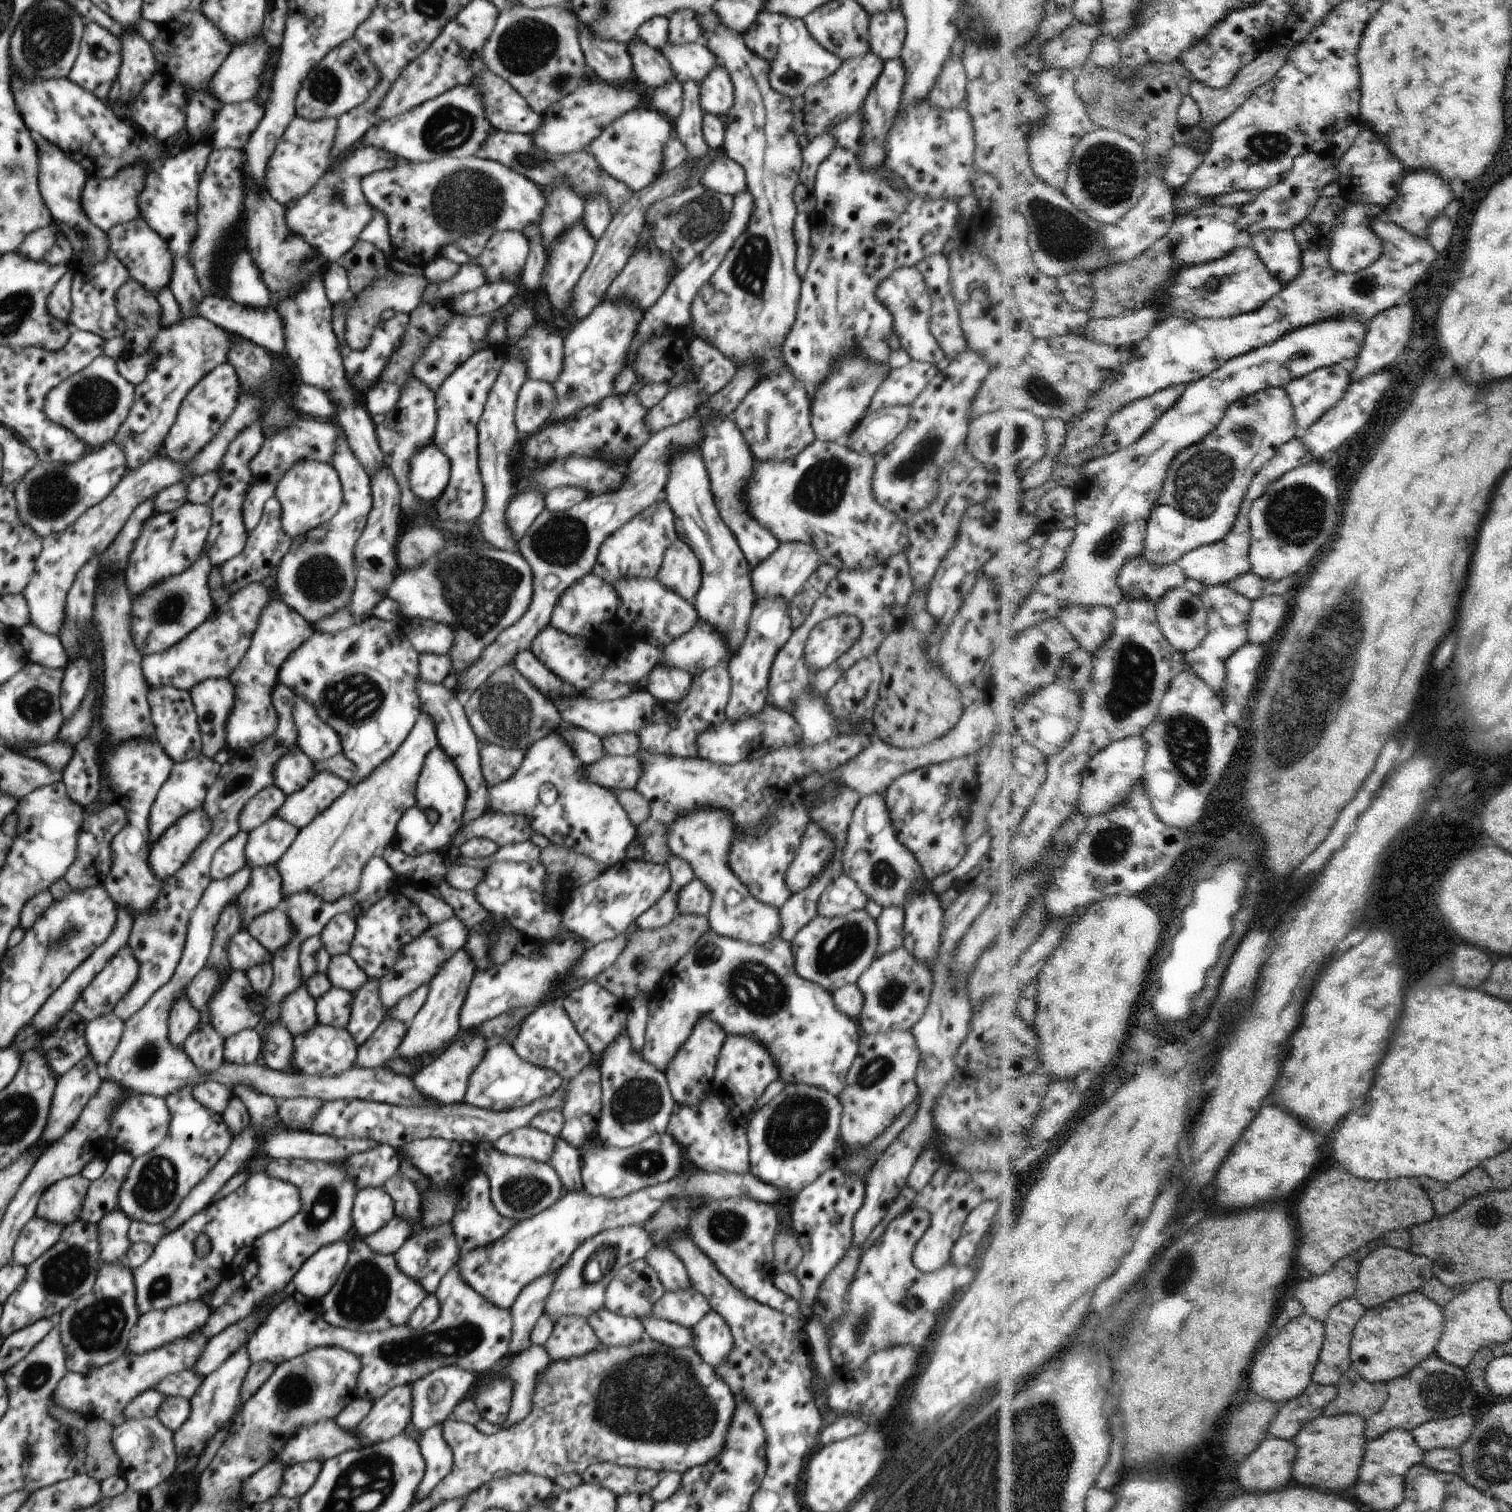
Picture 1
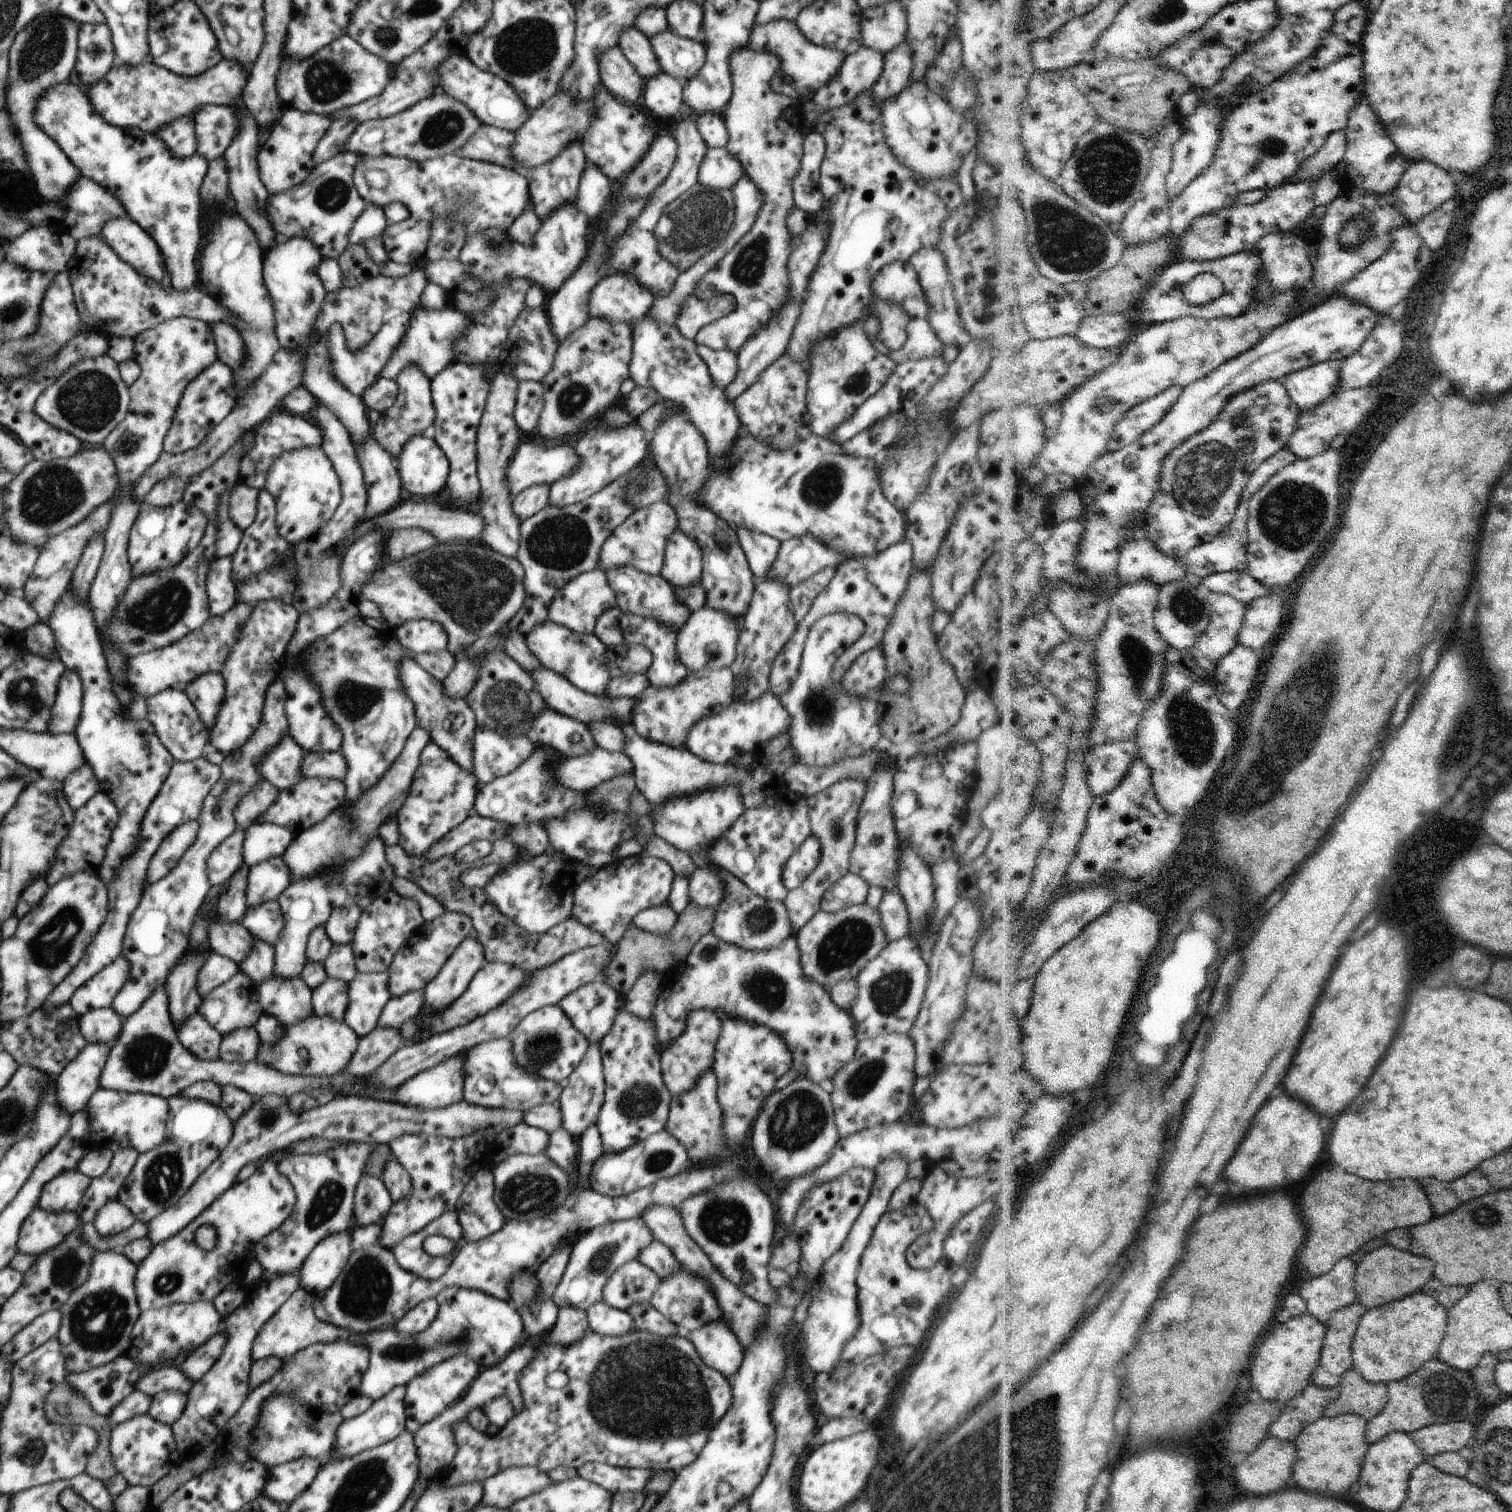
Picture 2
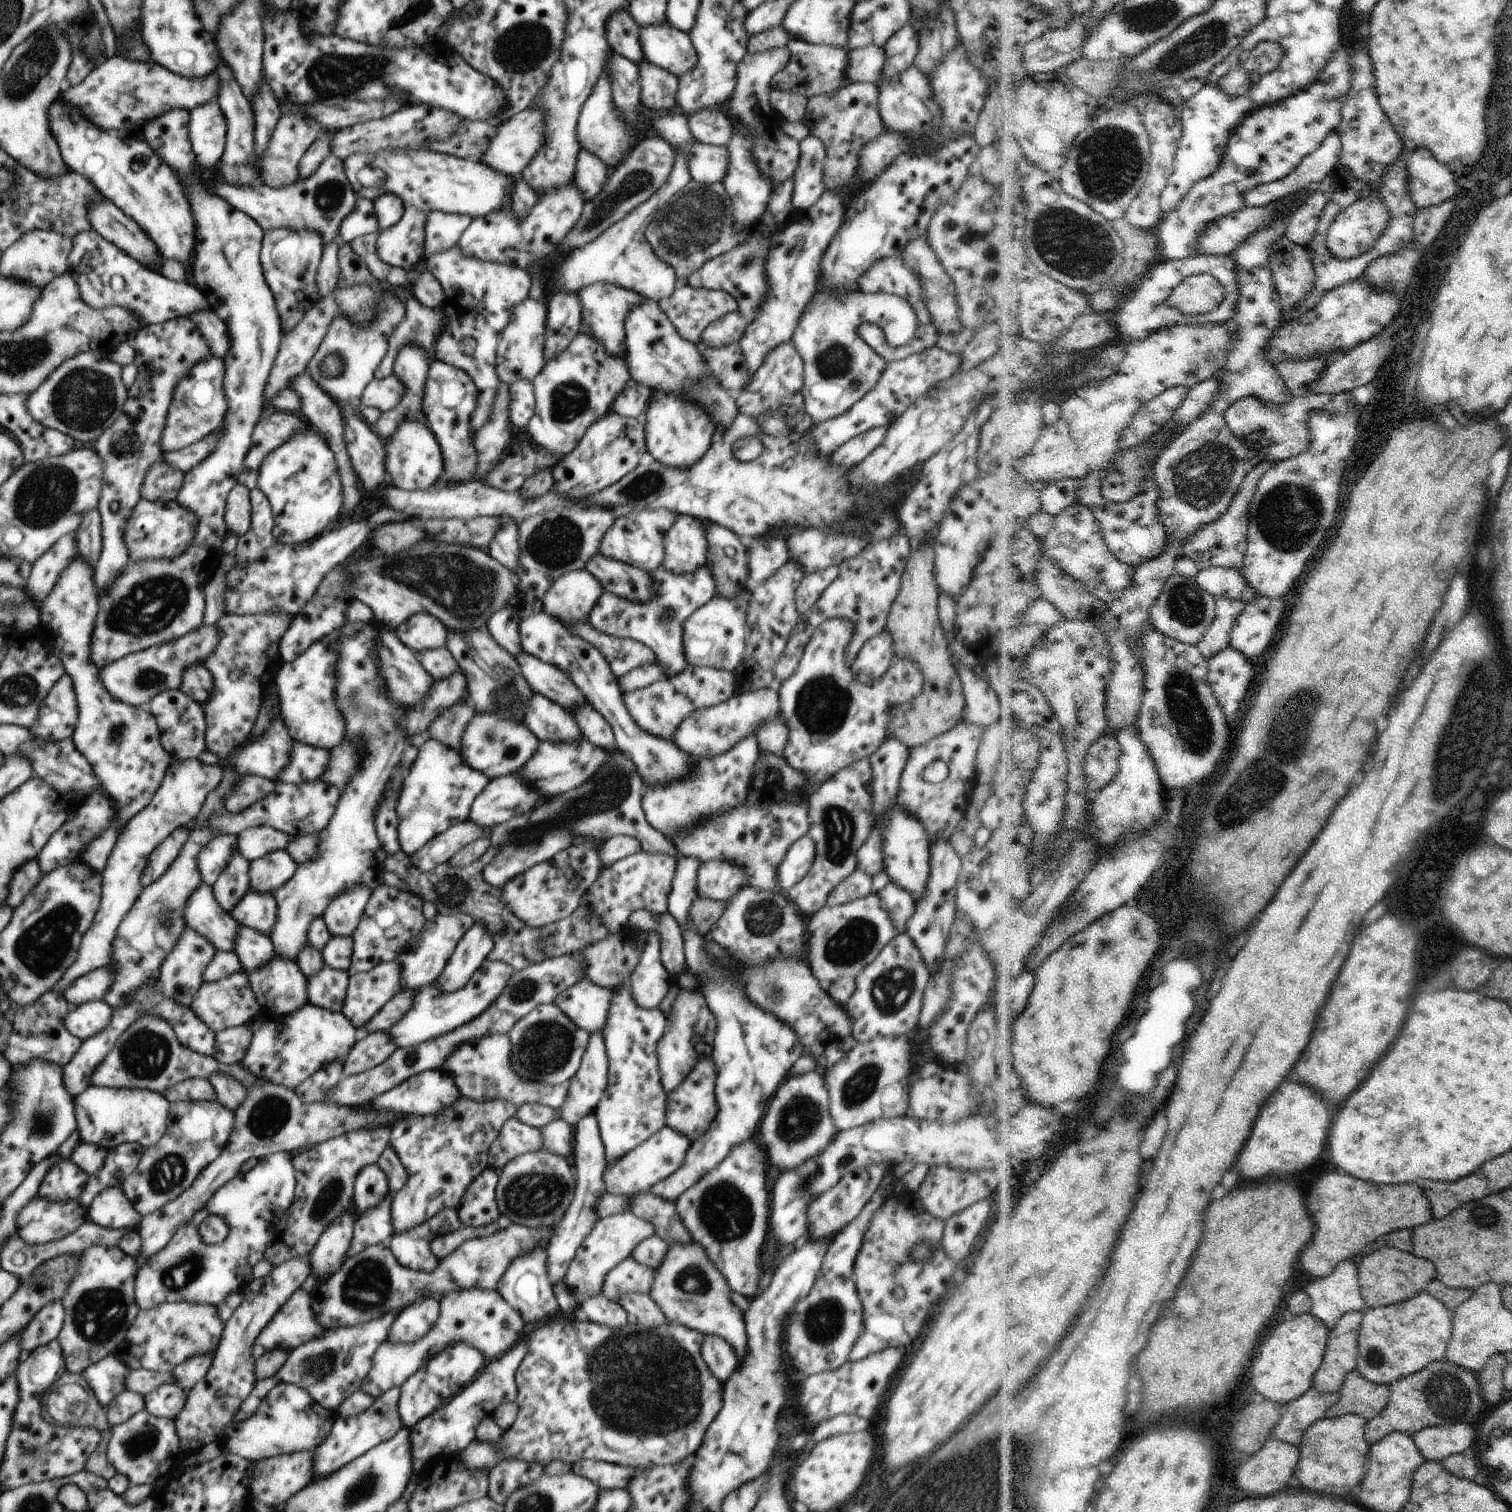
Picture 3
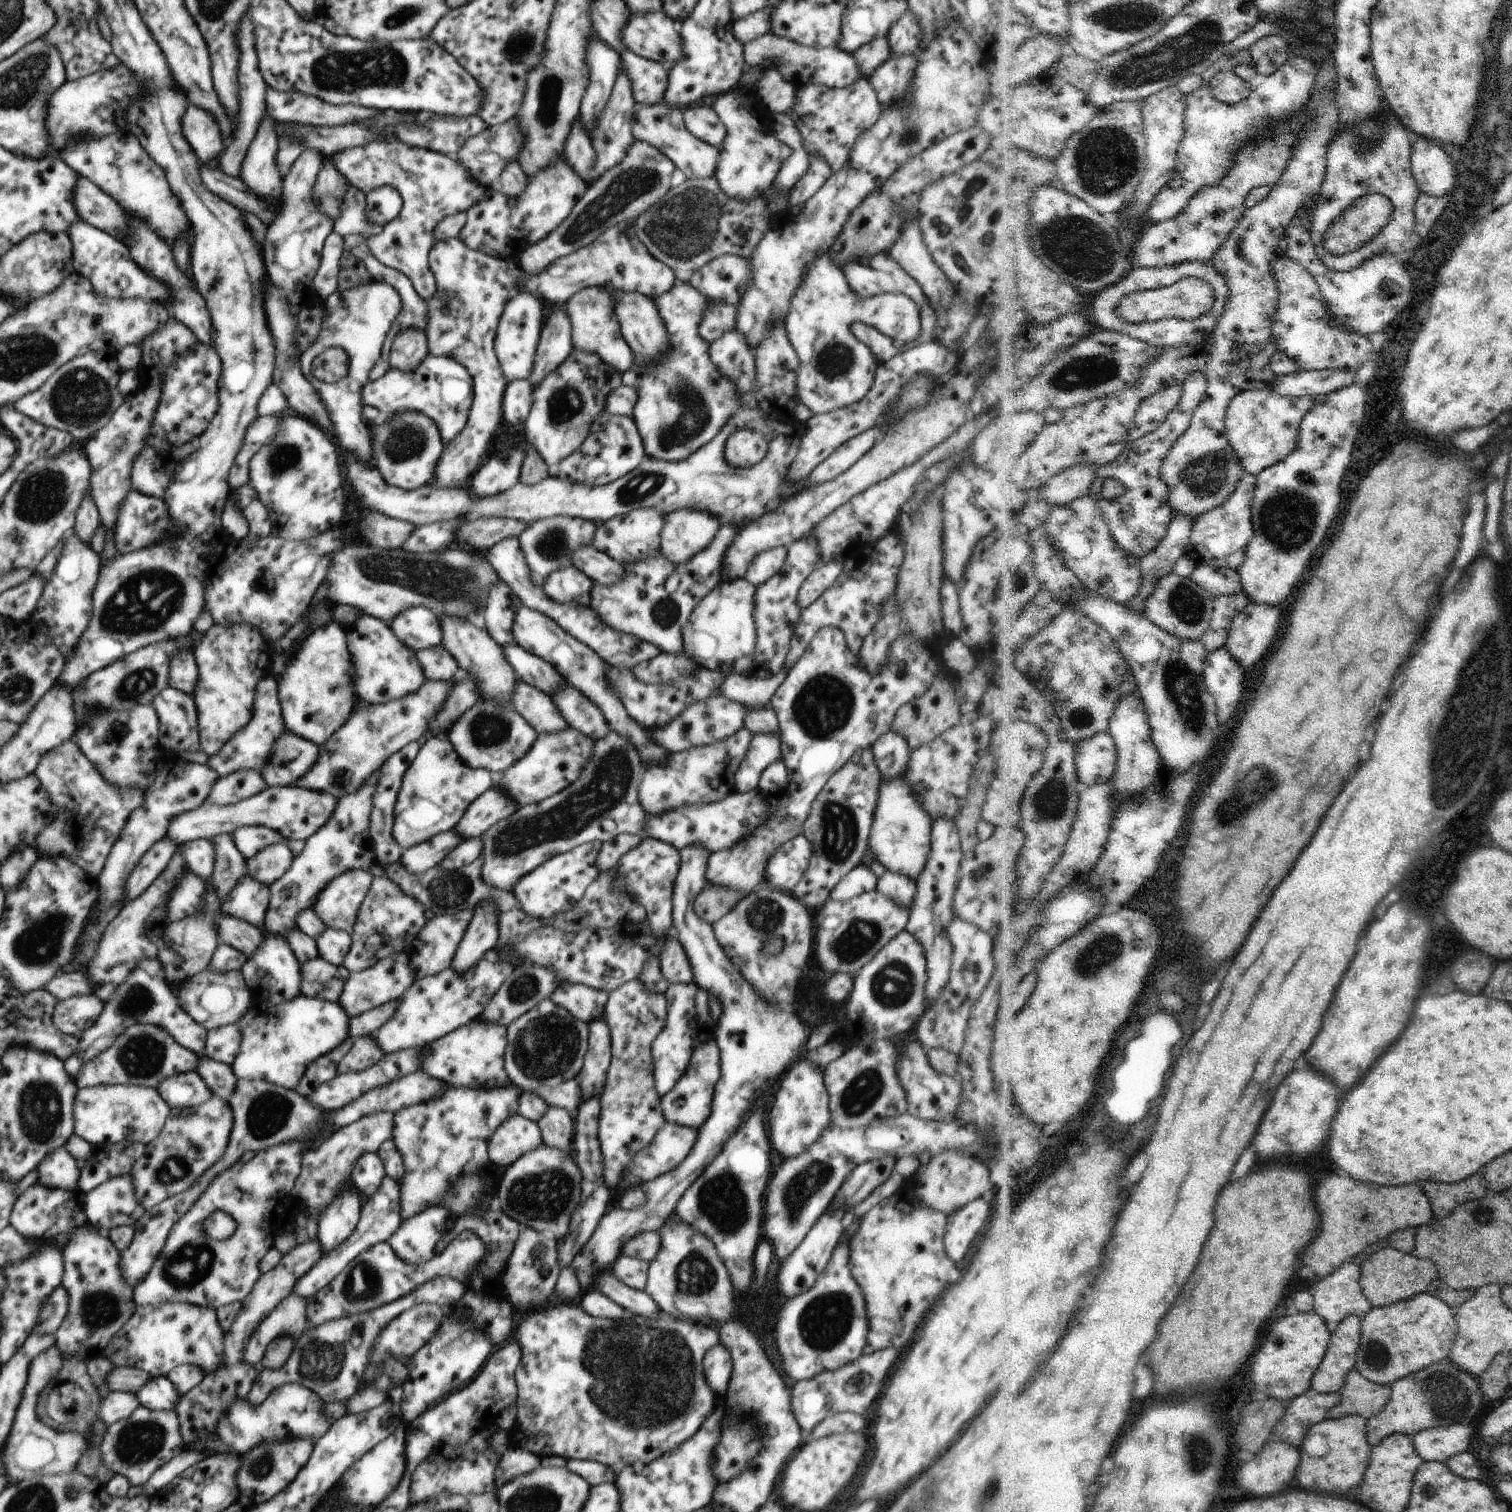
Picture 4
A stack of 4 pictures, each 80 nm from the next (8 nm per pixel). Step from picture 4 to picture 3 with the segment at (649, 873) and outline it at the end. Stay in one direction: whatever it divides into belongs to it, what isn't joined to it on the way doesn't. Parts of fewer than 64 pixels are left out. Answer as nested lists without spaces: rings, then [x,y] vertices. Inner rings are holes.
[[[646,851],[621,858],[608,868],[602,867],[598,878],[585,892],[585,900],[610,935],[628,928],[629,916],[638,909],[651,913],[668,912],[668,895],[677,867],[672,855],[655,855]],[[648,932],[639,963],[628,978],[632,1000],[645,1009],[656,1009],[669,993],[670,974],[661,961],[661,944],[657,933]]]

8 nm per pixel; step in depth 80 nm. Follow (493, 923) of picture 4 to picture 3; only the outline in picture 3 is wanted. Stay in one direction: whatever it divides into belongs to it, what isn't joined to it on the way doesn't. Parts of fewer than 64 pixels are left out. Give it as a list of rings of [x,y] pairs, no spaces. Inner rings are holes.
[[[476,922],[458,941],[444,970],[435,980],[437,988],[445,994],[464,988],[474,972],[488,959],[494,941],[484,925]]]

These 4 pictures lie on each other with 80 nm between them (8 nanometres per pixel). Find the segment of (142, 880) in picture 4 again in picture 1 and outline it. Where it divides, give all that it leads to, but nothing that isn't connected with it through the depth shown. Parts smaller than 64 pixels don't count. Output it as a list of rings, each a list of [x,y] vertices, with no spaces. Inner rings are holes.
[[[200,805],[168,827],[149,852],[152,872],[163,881],[180,870],[191,858],[191,854],[209,837],[213,828],[212,819]]]

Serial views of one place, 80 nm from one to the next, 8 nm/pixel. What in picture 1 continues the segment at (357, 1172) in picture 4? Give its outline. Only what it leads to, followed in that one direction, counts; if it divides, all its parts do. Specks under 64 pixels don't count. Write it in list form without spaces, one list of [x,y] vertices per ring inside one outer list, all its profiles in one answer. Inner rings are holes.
[[[365,1188],[355,1194],[352,1209],[352,1224],[359,1239],[374,1234],[385,1227],[394,1217],[392,1197],[379,1188]]]

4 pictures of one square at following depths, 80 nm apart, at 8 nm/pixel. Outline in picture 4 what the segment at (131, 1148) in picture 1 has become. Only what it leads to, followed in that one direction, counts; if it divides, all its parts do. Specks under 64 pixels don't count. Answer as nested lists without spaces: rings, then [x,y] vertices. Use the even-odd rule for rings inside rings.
[[[96,1085],[77,1089],[73,1117],[75,1134],[94,1147],[106,1147],[119,1142],[140,1143],[143,1146],[158,1138],[170,1114],[171,1106],[152,1087],[136,1085]]]

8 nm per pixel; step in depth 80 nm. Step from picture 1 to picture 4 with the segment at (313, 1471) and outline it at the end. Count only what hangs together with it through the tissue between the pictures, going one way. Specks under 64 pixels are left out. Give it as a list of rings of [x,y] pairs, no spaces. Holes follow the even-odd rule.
[[[285,1439],[282,1444],[264,1443],[242,1455],[240,1470],[236,1474],[238,1482],[238,1502],[246,1508],[256,1507],[274,1498],[286,1489],[299,1475],[300,1469],[308,1462],[312,1452],[312,1441],[304,1439]],[[288,1440],[288,1442],[286,1442]]]

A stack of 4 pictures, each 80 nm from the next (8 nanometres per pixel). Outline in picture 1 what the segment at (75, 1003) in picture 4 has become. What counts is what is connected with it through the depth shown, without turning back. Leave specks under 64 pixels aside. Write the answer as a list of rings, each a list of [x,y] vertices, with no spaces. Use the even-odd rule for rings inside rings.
[[[114,1012],[86,1023],[85,1039],[89,1055],[104,1073],[107,1062],[116,1050],[125,1029],[125,1022]]]

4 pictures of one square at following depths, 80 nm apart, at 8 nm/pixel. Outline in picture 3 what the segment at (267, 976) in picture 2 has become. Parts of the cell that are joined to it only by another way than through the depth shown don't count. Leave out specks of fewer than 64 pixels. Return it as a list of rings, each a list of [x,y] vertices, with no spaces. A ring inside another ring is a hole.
[[[240,924],[234,952],[246,974],[263,969],[275,957],[275,950],[268,935]]]

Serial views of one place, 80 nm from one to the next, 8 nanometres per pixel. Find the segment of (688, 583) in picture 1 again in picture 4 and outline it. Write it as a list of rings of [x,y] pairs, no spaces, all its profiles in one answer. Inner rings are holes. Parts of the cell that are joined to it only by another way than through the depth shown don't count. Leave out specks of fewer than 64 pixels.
[[[678,510],[668,514],[666,526],[662,530],[662,552],[664,558],[668,558],[674,565],[683,565],[691,560],[698,552],[706,550],[712,539],[716,536],[716,530],[720,530],[720,522],[714,522],[714,516],[706,512],[694,512],[694,510]]]

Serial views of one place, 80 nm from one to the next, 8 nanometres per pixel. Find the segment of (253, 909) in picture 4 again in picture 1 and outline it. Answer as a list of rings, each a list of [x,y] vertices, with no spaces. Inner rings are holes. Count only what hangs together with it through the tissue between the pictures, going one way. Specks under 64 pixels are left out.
[[[281,906],[256,917],[246,930],[272,954],[284,948],[293,937],[293,926]]]

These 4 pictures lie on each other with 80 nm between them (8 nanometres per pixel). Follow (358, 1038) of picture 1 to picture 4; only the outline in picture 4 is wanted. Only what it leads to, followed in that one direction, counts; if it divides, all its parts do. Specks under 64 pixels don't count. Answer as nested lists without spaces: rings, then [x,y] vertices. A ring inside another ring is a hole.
[[[407,953],[391,954],[366,970],[349,974],[339,998],[339,1005],[350,1018],[378,1008],[387,1002],[398,1000],[404,994],[404,991],[416,980],[409,967]]]

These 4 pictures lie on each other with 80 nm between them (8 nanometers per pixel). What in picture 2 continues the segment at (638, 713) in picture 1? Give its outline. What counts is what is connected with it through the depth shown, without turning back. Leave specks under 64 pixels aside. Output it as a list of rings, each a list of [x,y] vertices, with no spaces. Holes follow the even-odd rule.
[[[542,666],[530,674],[536,683],[535,687],[537,688],[537,691],[544,697],[548,708],[558,714],[563,714],[564,716],[584,723],[585,725],[595,722],[618,725],[623,721],[630,723],[633,720],[633,712],[637,705],[636,699],[630,697],[603,699],[602,697],[591,695],[590,693],[576,688],[576,686],[569,680],[566,680],[561,674]]]

